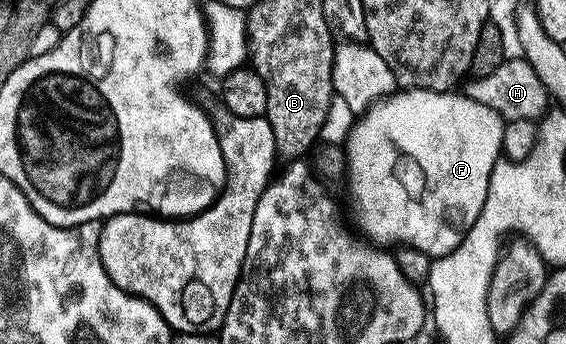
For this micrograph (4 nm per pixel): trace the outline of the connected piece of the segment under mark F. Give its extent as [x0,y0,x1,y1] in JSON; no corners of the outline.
[346,89,506,256]

